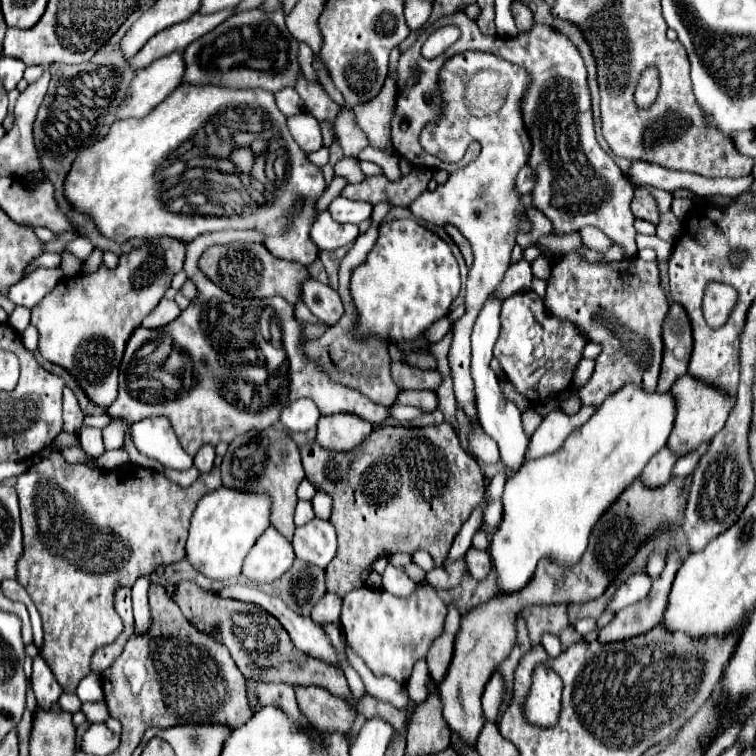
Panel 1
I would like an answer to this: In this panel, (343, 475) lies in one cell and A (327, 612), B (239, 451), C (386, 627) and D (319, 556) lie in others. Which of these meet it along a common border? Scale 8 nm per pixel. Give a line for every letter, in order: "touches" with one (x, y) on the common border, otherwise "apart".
A: touches (336, 593)
B: touches (301, 460)
C: touches (353, 589)
D: touches (336, 541)

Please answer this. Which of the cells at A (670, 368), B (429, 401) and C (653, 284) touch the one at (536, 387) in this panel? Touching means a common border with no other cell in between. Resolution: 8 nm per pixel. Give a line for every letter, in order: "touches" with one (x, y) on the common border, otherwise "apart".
A: apart
B: apart
C: touches (573, 324)

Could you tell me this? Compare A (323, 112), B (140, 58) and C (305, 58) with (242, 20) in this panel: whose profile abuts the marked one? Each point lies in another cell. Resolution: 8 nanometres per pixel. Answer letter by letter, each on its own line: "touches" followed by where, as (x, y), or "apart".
A: touches (296, 80)
B: touches (206, 32)
C: touches (297, 57)

